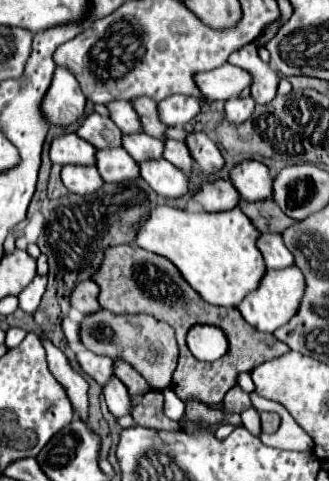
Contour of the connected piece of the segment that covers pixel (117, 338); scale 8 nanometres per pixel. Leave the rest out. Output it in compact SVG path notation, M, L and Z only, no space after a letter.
M95 311L85 315L85 319L79 325L79 337L85 349L97 353L97 355L107 355L111 359L119 357L127 361L147 383L151 389L163 391L171 383L171 375L177 365L177 341L173 327L167 323L139 313L139 315L113 315L111 311Z

